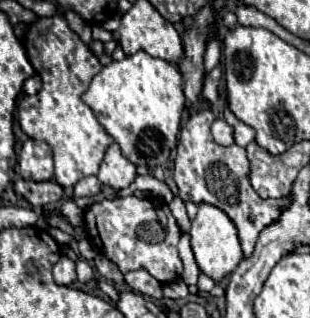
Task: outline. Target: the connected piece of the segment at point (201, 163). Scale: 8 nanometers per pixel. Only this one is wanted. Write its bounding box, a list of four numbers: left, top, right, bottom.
[173,107,289,255]

